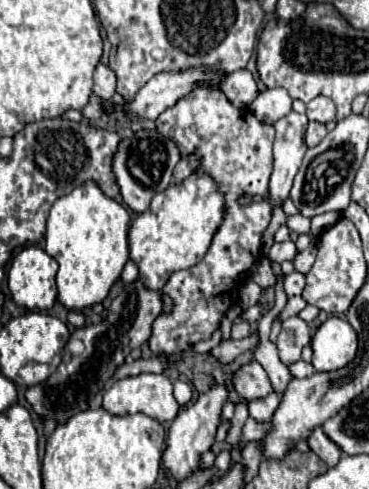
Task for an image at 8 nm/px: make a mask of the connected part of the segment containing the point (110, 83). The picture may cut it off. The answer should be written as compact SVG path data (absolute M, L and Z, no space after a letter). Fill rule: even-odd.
M102 61L98 63L98 67L94 71L94 93L102 101L110 101L112 95L116 93L116 75L110 69L110 65L104 65Z

